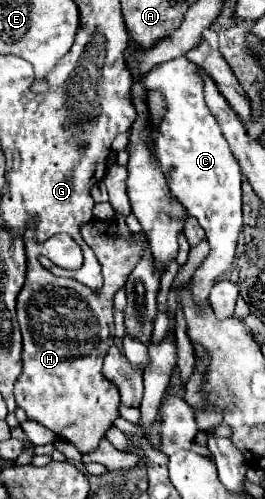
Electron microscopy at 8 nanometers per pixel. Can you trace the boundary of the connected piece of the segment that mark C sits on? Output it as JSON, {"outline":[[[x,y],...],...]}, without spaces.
{"outline":[[[178,57],[166,63],[160,63],[158,67],[154,67],[154,71],[150,71],[148,75],[144,75],[140,79],[140,83],[148,89],[148,91],[158,91],[162,93],[164,101],[166,101],[166,113],[156,129],[156,157],[158,163],[168,179],[170,191],[172,195],[186,207],[186,211],[190,215],[194,215],[200,223],[200,227],[206,231],[206,237],[210,241],[210,255],[202,261],[202,265],[196,269],[194,273],[194,281],[192,281],[192,293],[198,301],[206,301],[210,295],[210,287],[216,283],[216,279],[220,275],[226,273],[226,269],[230,267],[232,259],[234,259],[234,251],[236,251],[236,239],[238,233],[242,229],[242,171],[234,159],[234,155],[228,151],[228,143],[220,133],[220,127],[216,125],[214,117],[210,115],[204,99],[202,99],[202,83],[198,83],[198,73],[194,71],[194,63],[188,61],[186,57]]]}

